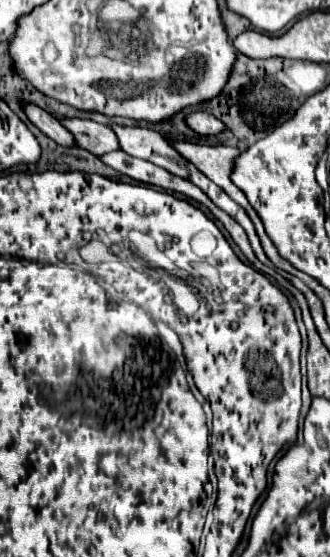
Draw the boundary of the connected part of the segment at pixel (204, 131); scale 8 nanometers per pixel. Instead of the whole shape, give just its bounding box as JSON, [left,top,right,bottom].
[186,112,226,136]

